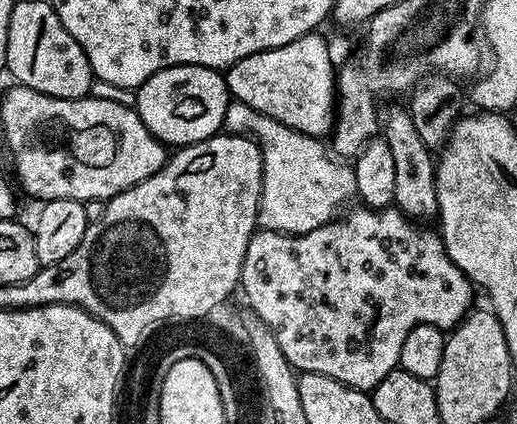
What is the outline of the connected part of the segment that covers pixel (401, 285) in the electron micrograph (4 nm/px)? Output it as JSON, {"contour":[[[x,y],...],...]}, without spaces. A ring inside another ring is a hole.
{"contour":[[[397,208],[357,209],[347,209],[345,211],[346,218],[335,217],[333,222],[324,224],[320,228],[312,228],[312,232],[304,232],[303,234],[281,234],[275,230],[255,229],[254,234],[248,240],[248,252],[244,256],[241,281],[246,284],[265,284],[269,288],[270,294],[286,296],[286,306],[292,306],[292,308],[302,306],[302,312],[300,312],[302,328],[306,328],[304,332],[308,332],[308,336],[312,336],[314,342],[282,342],[280,345],[280,352],[284,352],[284,356],[295,371],[328,376],[345,386],[370,392],[373,391],[376,384],[380,384],[380,380],[384,380],[384,376],[388,376],[388,372],[399,369],[400,348],[404,348],[404,339],[409,332],[412,332],[412,328],[416,328],[420,324],[432,324],[444,332],[449,331],[466,317],[471,309],[472,303],[470,301],[473,300],[474,294],[476,295],[476,290],[472,283],[466,279],[464,272],[460,272],[460,268],[456,268],[456,264],[452,264],[452,260],[446,255],[441,237],[435,231],[434,234],[430,230],[418,231],[414,227],[417,225],[412,224],[411,219]]]}

